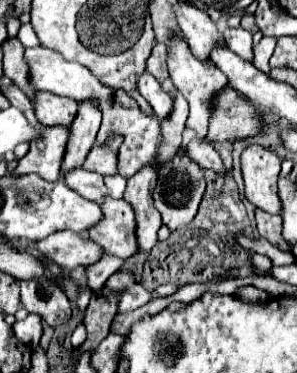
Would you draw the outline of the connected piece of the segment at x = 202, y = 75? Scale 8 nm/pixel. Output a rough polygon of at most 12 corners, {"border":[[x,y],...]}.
{"border":[[171,40],[169,74],[187,98],[187,128],[207,136],[227,76]]}

